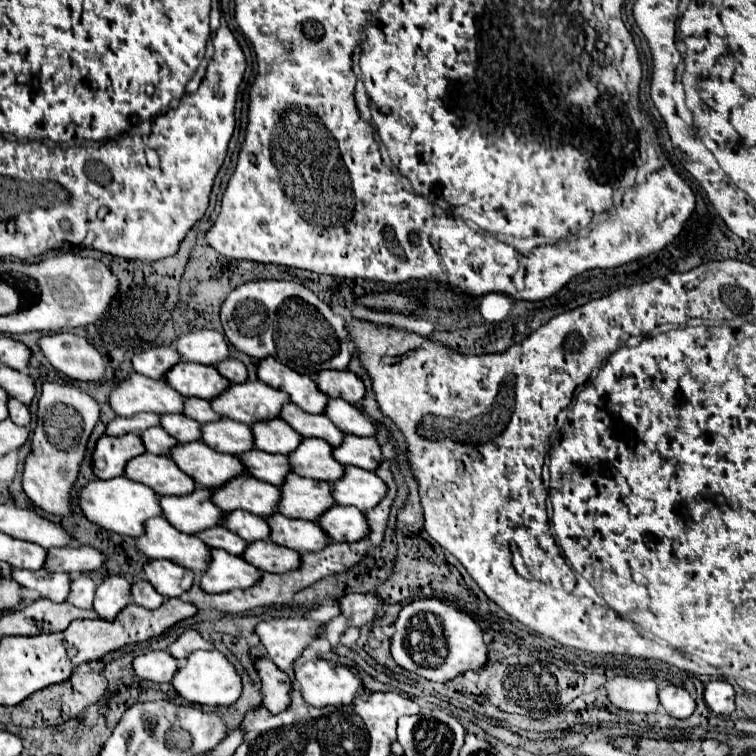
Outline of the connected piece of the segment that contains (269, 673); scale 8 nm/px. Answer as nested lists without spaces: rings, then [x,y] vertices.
[[[269,658],[255,660],[257,672],[261,676],[261,692],[263,692],[263,706],[269,712],[283,712],[289,706],[289,692],[291,692],[291,678],[281,672]]]

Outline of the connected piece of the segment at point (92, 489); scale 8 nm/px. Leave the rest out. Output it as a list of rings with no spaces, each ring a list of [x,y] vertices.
[[[117,476],[117,478],[111,478],[111,480],[93,480],[93,482],[89,482],[87,486],[81,488],[77,506],[81,508],[83,516],[91,524],[95,524],[95,526],[99,526],[107,532],[133,536],[133,538],[143,534],[143,522],[145,520],[155,518],[155,516],[161,514],[159,496],[151,488],[147,488],[139,482],[133,482],[125,476]]]

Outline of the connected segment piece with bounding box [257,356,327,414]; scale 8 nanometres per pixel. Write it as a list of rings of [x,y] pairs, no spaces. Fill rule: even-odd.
[[[273,356],[263,358],[259,362],[257,378],[261,382],[285,392],[291,402],[295,402],[301,410],[305,410],[309,414],[321,414],[327,404],[327,396],[317,388],[317,384],[309,376],[303,376],[303,374],[283,366]]]

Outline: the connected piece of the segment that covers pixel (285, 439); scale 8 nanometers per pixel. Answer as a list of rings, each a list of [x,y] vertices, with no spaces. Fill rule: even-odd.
[[[281,418],[261,420],[259,424],[251,426],[251,432],[255,434],[255,448],[259,448],[263,452],[273,452],[273,454],[293,452],[299,446],[299,440],[303,440]]]

